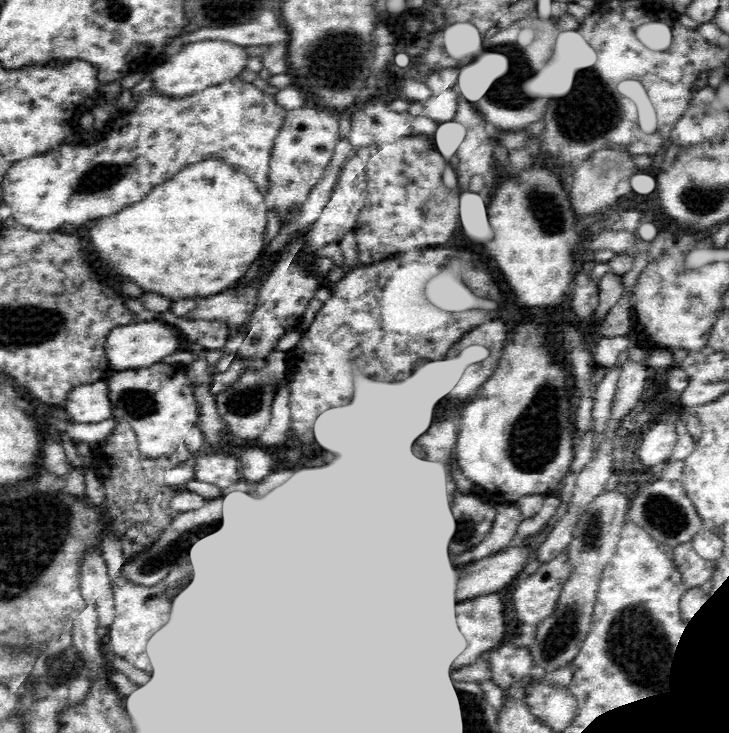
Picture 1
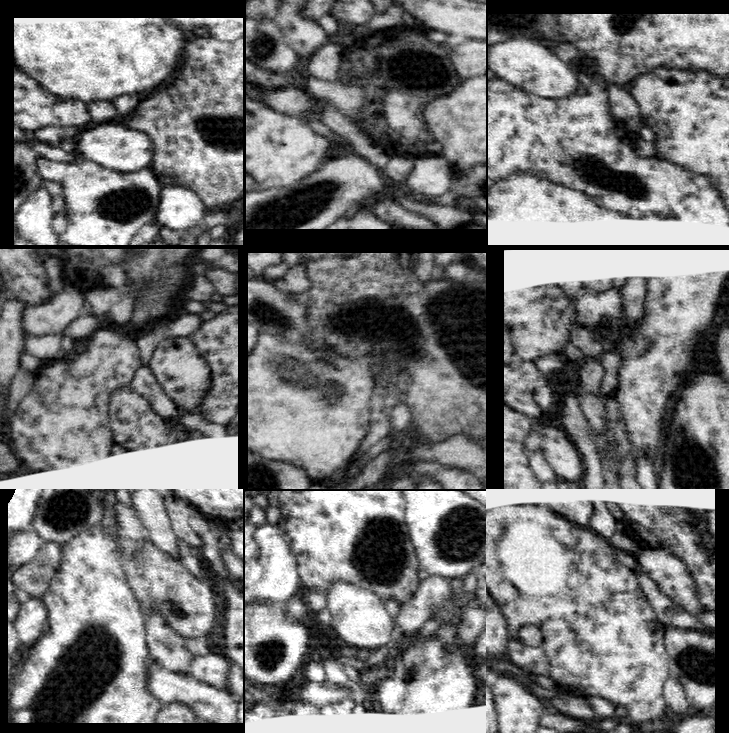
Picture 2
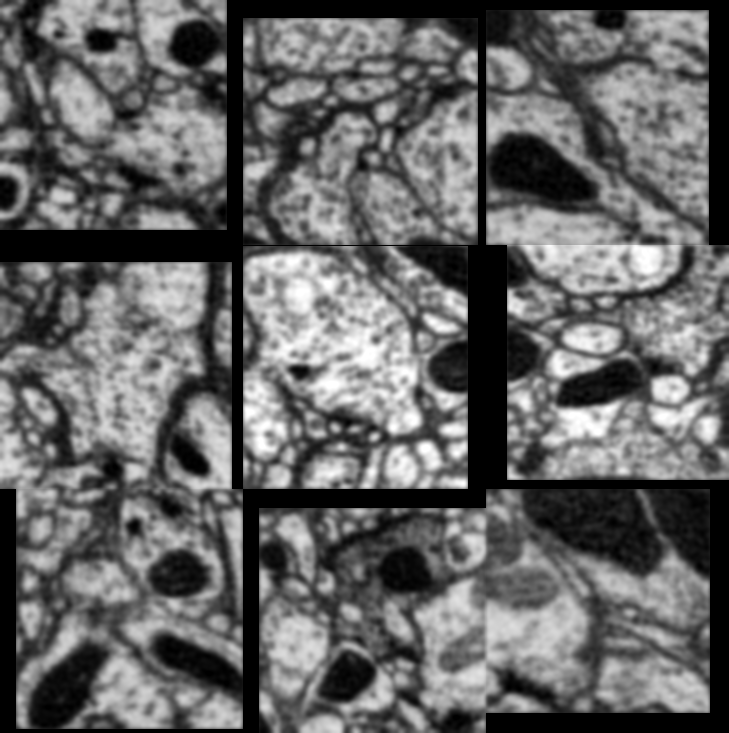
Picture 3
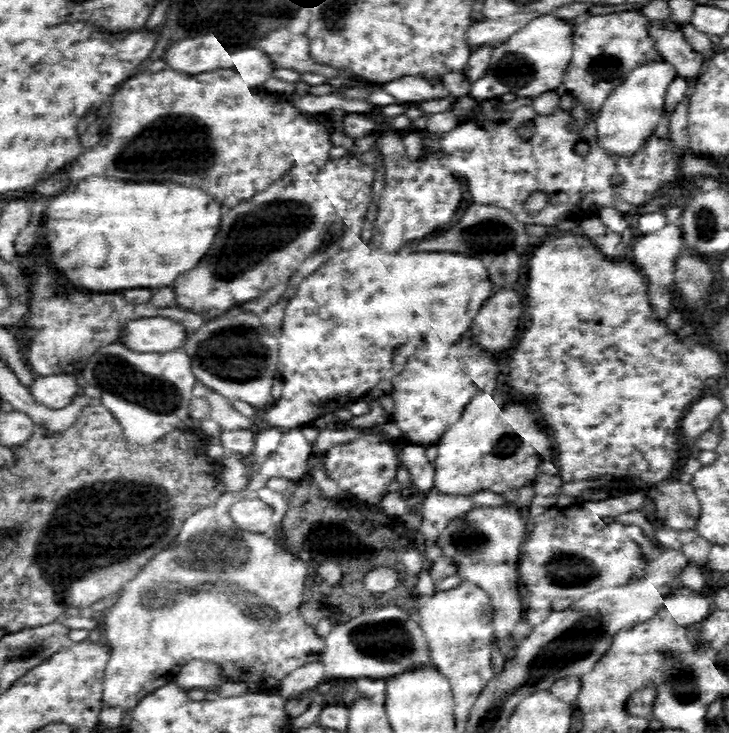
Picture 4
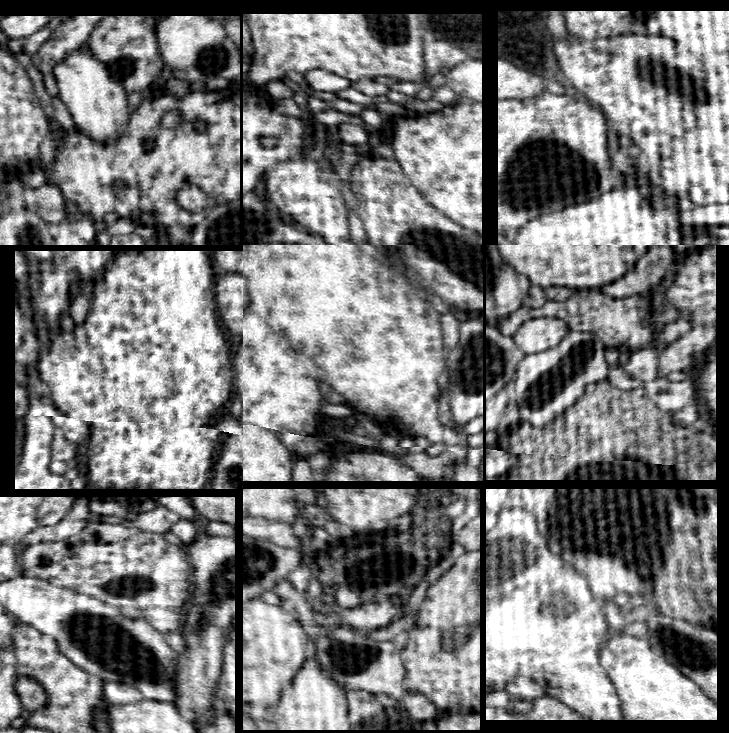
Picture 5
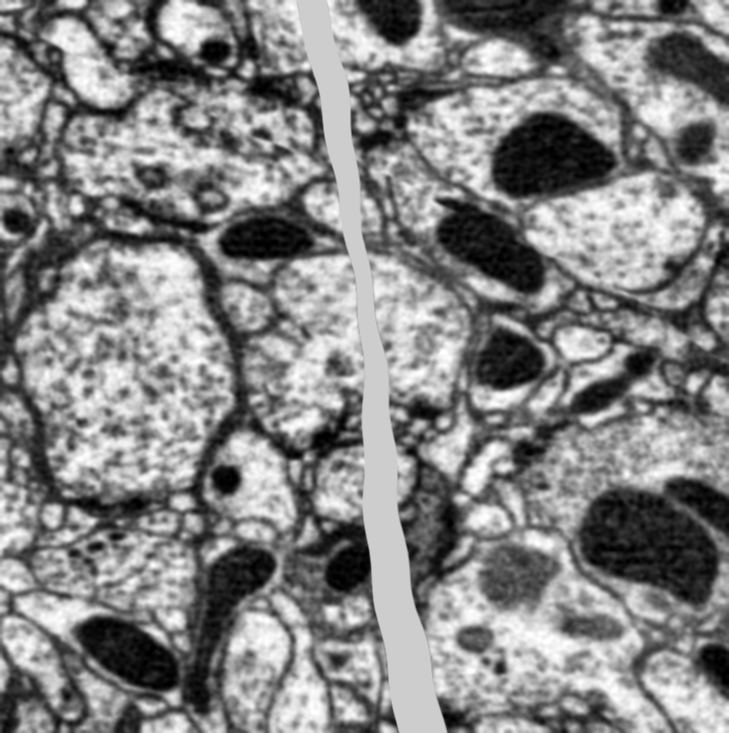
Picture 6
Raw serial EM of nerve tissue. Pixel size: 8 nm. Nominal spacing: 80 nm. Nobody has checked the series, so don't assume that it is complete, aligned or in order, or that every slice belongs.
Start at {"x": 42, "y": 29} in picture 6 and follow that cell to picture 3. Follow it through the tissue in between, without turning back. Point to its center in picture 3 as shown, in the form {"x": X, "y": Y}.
{"x": 86, "y": 112}

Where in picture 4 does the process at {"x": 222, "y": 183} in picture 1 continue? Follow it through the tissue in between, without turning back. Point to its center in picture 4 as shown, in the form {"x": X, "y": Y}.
{"x": 139, "y": 235}

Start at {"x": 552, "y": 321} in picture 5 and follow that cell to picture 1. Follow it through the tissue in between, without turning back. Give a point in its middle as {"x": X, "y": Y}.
{"x": 144, "y": 342}

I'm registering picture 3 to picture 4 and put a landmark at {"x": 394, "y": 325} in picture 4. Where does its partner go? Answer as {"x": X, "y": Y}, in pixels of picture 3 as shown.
{"x": 310, "y": 345}

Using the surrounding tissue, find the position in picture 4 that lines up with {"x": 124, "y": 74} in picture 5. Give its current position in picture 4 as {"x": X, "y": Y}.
{"x": 602, "y": 74}

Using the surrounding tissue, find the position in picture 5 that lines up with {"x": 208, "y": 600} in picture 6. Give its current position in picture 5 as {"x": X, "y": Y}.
{"x": 198, "y": 600}

